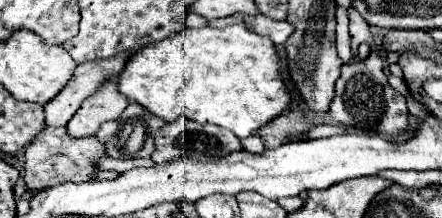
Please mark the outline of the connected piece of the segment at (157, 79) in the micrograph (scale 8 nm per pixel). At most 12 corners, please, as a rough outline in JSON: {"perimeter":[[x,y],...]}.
{"perimeter":[[244,23],[148,43],[110,79],[164,121],[256,135],[290,103]]}

